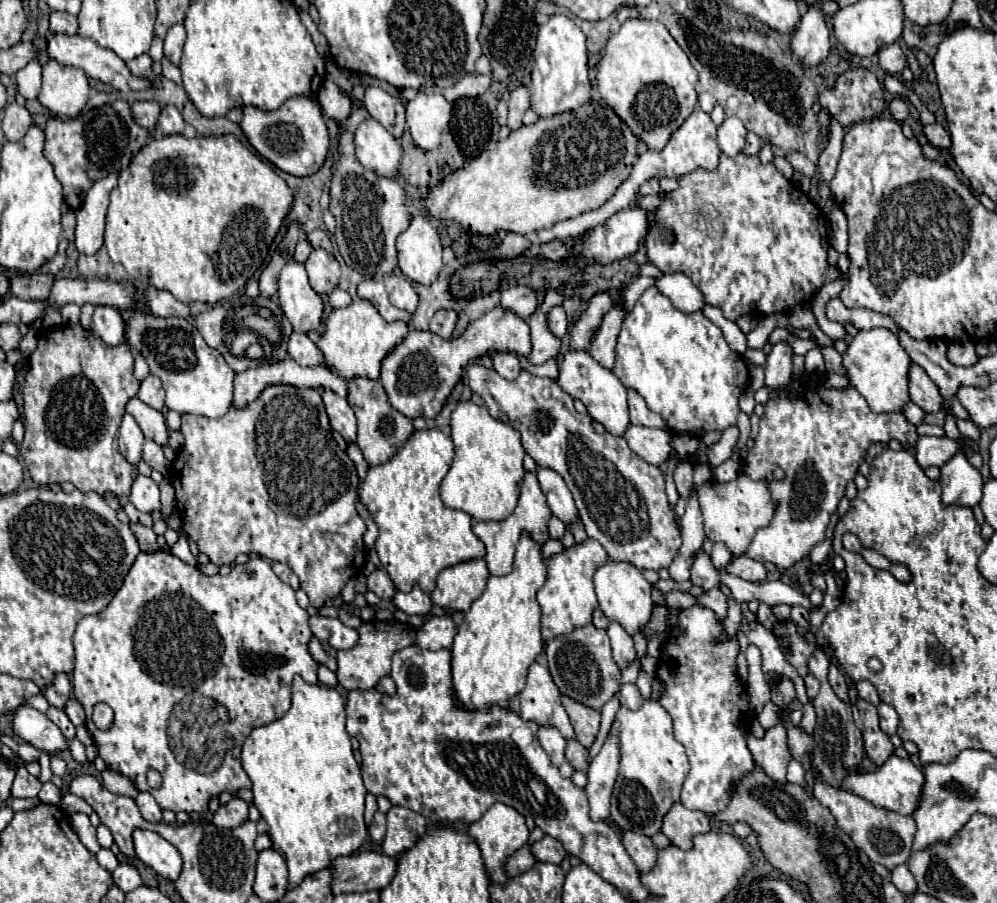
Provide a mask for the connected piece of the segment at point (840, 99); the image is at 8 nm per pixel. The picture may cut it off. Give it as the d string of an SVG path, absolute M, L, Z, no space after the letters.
M854 69L842 73L832 91L824 91L822 105L840 121L840 125L850 127L856 121L880 115L886 101L876 77L866 69Z

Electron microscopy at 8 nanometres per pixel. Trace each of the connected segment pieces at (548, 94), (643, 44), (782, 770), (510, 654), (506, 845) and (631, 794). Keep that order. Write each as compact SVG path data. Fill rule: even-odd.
M552 15L546 23L542 23L538 27L532 81L530 81L528 89L530 89L532 109L540 117L550 117L556 113L572 111L572 109L580 107L582 103L590 101L586 35L566 15Z
M624 21L608 39L606 51L596 69L596 87L602 99L650 149L660 151L672 131L676 131L696 107L694 83L698 73L660 21Z
M778 723L776 727L768 729L764 739L756 739L752 733L744 733L748 749L756 763L774 779L780 783L786 783L786 765L792 759L786 745L786 727Z
M522 531L514 569L504 577L488 577L484 593L464 613L452 645L454 693L460 705L468 709L486 709L492 703L506 705L522 691L528 667L544 653L542 611L538 611L536 593L546 583L546 563L542 545Z
M494 803L478 821L474 821L468 827L468 833L476 839L480 851L482 851L482 859L484 859L486 871L490 875L490 881L492 883L506 883L506 879L510 879L510 877L506 875L506 871L502 871L502 859L506 859L506 855L512 855L524 843L528 843L528 827L524 823L524 817L512 807L506 807L502 803Z
M646 699L638 711L620 707L612 723L612 731L620 735L620 773L612 791L610 817L620 829L630 829L652 837L660 831L662 817L674 801L680 799L682 783L688 775L688 757L684 747L674 739L670 715L652 699ZM644 789L650 793L654 805L644 805Z

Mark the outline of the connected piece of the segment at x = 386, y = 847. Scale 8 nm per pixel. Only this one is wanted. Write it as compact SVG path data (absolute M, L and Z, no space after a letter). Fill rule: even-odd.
M392 807L388 811L388 829L382 841L382 851L388 857L398 857L424 833L426 823L428 821L420 813L408 807Z

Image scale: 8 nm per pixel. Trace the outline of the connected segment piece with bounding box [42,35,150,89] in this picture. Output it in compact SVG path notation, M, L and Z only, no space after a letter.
M50 35L42 51L48 59L54 59L62 65L80 67L88 77L102 83L110 83L112 75L120 73L128 79L130 89L144 89L150 85L148 79L130 75L118 55L80 35Z

